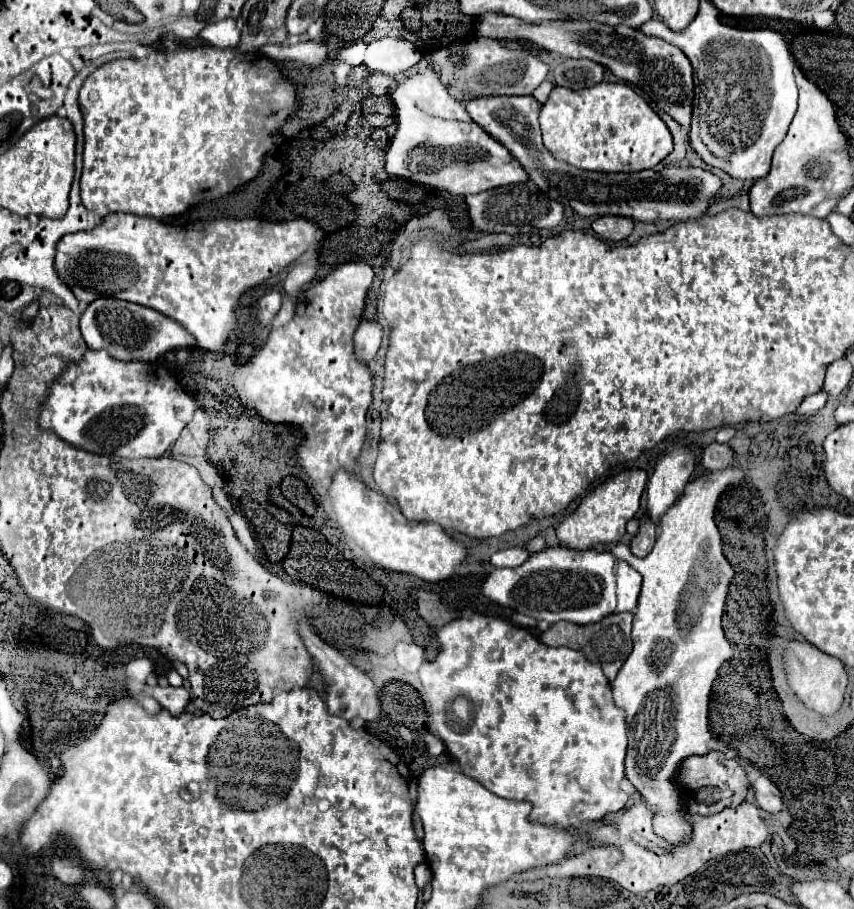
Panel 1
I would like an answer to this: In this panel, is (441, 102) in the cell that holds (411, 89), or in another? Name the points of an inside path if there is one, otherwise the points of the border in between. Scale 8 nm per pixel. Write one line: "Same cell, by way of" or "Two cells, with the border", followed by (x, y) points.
Same cell, by way of (426, 96)

